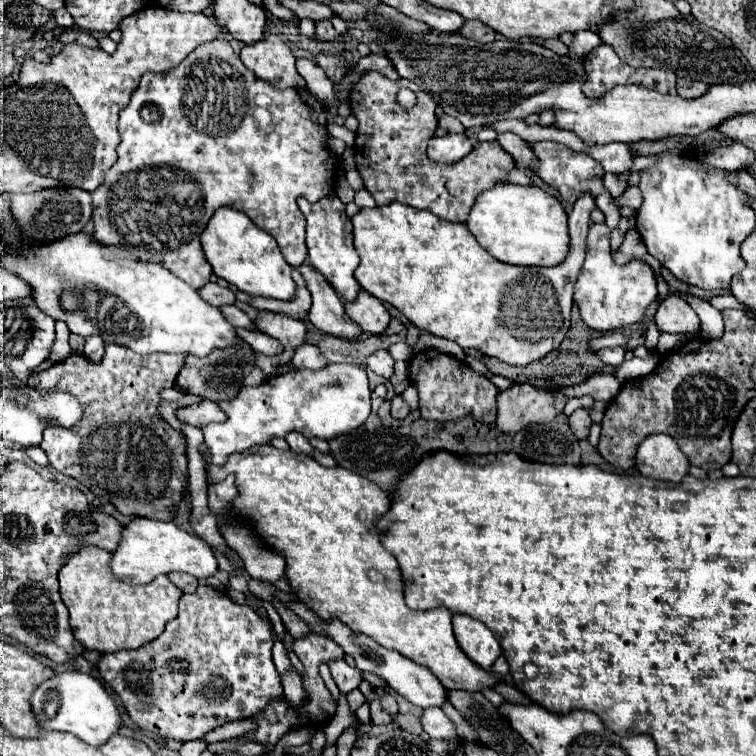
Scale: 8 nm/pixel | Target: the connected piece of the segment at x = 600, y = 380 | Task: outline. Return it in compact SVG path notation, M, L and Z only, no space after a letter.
M594 374L588 380L584 380L578 386L568 388L570 398L580 398L584 394L590 394L594 400L606 400L610 402L620 392L620 382L612 374Z

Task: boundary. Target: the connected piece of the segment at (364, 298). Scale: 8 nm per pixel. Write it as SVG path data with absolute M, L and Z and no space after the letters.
M364 290L358 292L358 298L352 304L344 304L346 314L364 330L370 334L382 334L388 328L390 314L386 306L374 298L372 294L366 294Z

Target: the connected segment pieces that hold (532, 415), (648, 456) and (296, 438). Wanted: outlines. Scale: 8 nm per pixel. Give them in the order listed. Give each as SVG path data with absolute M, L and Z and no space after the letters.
M514 384L498 394L496 428L502 434L512 434L528 424L550 422L556 416L554 394L530 384Z
M666 434L646 436L636 450L636 468L642 476L680 482L688 474L690 462Z
M290 432L290 436L286 436L286 442L290 444L290 448L292 448L294 452L302 452L302 454L306 454L306 456L314 456L314 448L310 446L310 442L308 442L302 434Z

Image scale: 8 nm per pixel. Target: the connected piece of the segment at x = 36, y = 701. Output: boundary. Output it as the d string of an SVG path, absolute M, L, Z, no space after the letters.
M62 672L42 682L32 694L32 712L40 728L70 732L88 744L104 744L122 724L118 708L100 680L82 672Z

